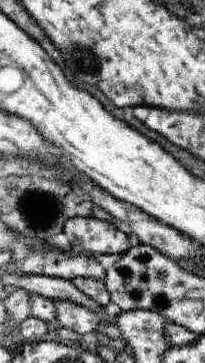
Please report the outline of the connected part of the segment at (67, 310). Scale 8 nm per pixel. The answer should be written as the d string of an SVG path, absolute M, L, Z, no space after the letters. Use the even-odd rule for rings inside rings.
M53 299L55 302L55 325L81 334L97 331L101 318L87 307L71 301Z

